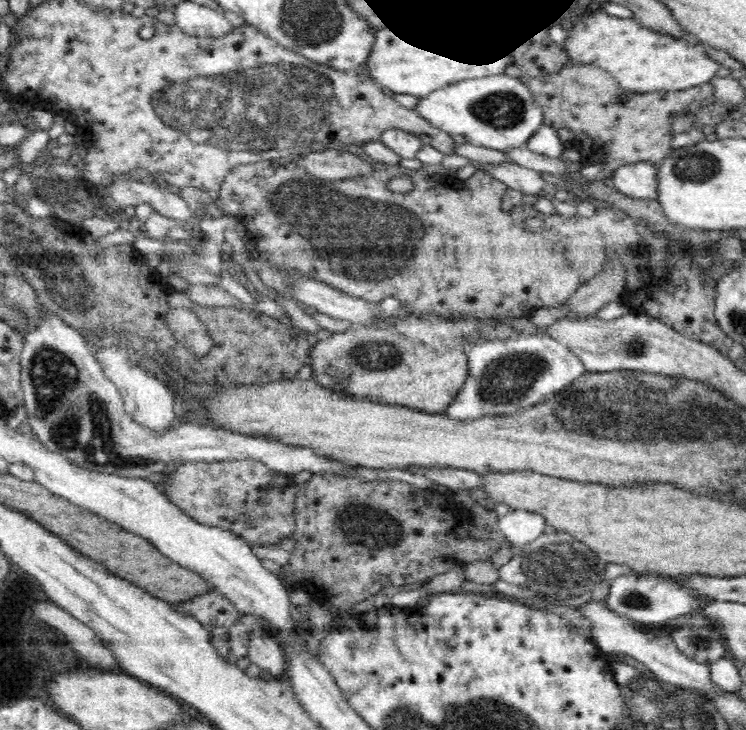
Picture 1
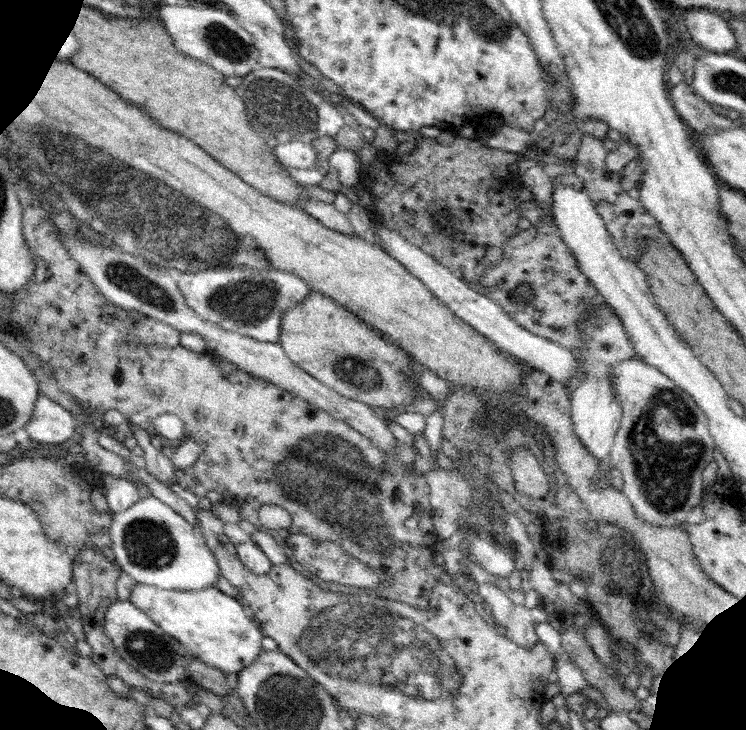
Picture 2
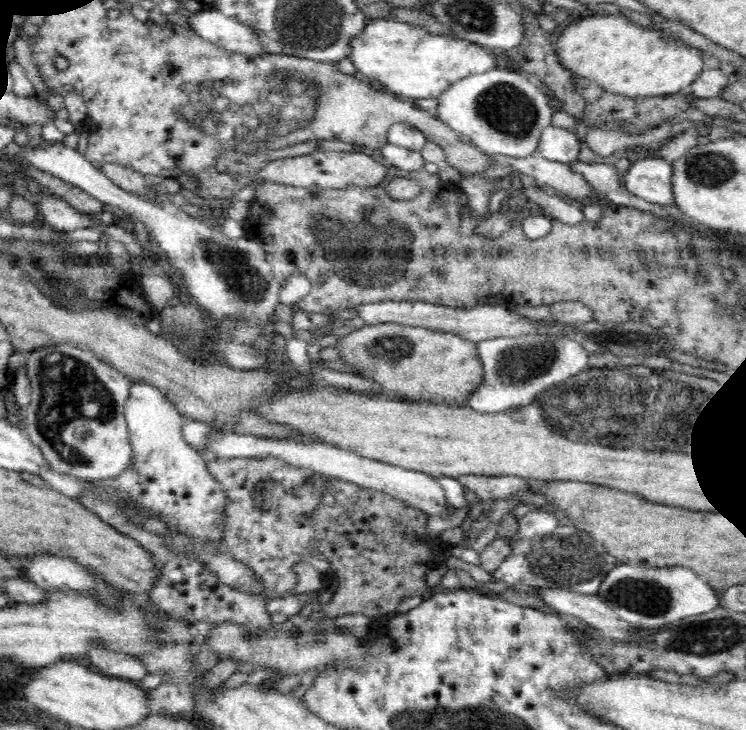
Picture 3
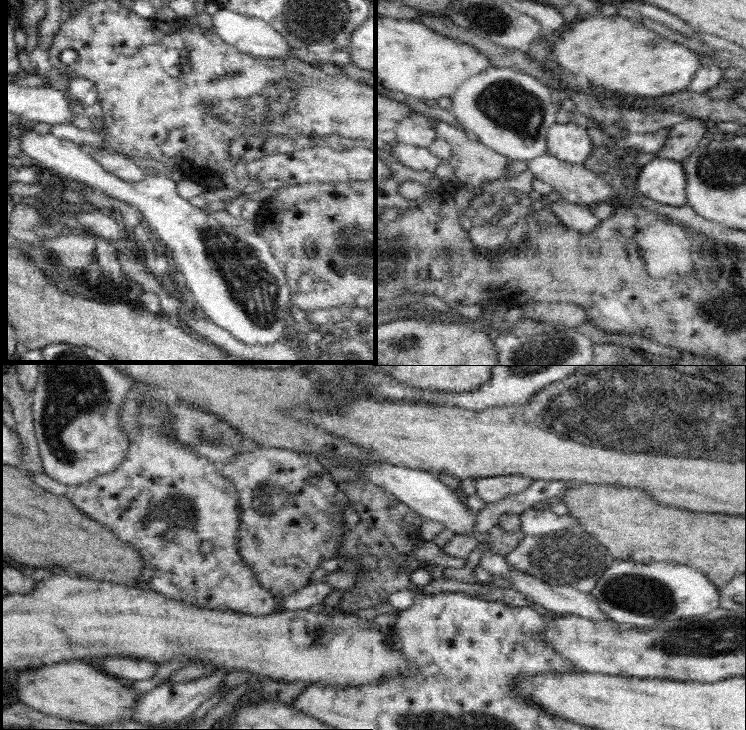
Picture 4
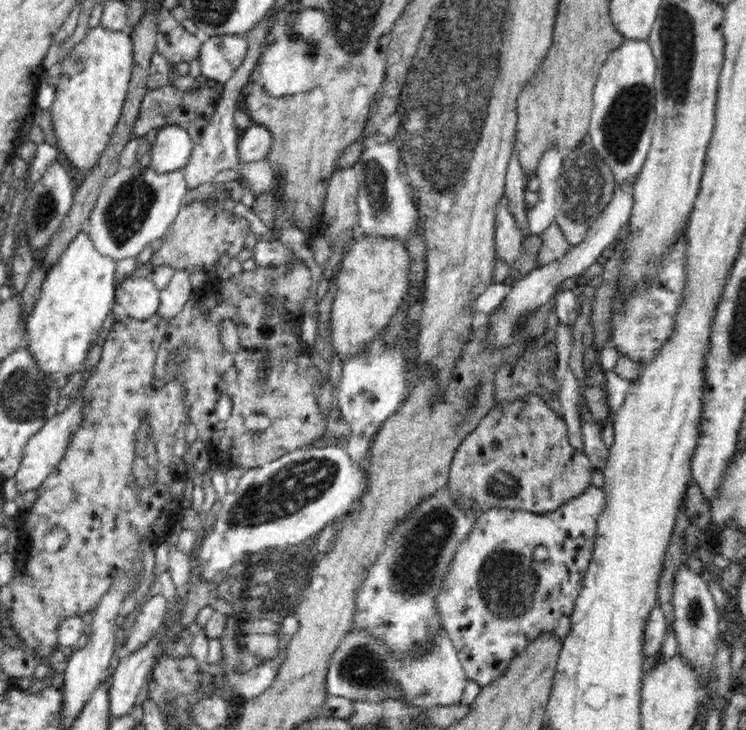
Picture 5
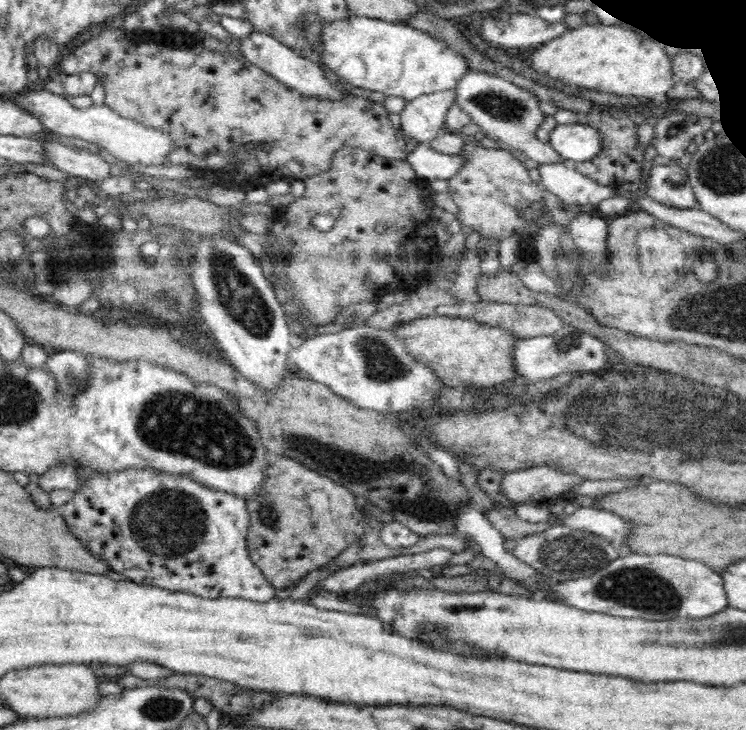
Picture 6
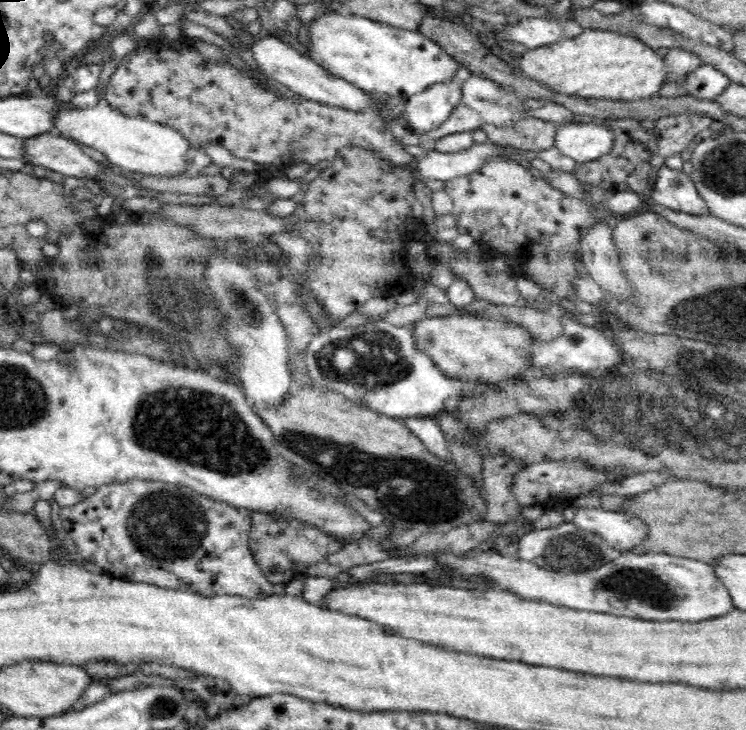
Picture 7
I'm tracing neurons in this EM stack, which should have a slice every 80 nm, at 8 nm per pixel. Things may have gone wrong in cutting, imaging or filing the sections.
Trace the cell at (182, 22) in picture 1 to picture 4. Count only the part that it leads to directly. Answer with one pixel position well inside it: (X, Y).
(253, 36)

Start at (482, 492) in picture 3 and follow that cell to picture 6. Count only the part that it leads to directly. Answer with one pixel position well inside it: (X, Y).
(537, 486)

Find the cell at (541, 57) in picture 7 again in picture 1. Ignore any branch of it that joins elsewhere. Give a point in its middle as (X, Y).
(642, 61)

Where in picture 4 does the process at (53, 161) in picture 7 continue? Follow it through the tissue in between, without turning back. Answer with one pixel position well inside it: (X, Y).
(127, 170)

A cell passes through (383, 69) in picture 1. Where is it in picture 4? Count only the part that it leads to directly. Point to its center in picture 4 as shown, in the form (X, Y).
(405, 56)

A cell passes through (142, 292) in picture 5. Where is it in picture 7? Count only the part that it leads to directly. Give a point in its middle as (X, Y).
(427, 111)

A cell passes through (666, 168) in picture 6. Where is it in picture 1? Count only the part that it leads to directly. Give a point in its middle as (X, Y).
(640, 180)

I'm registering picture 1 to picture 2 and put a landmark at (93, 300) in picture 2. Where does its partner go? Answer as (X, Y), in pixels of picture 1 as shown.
(655, 310)

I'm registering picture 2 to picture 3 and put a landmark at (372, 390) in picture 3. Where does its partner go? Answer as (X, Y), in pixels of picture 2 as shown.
(384, 343)

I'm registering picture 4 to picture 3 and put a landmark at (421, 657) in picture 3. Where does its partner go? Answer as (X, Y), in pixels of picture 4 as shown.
(419, 657)

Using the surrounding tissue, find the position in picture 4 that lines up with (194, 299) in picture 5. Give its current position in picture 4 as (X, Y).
(426, 179)

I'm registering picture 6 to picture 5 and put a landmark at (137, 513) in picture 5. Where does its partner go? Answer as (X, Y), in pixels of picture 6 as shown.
(203, 145)

